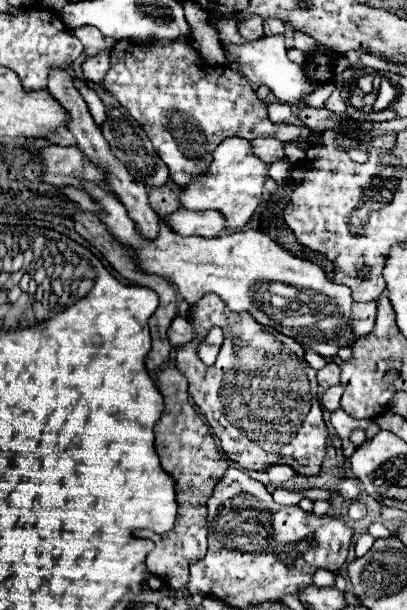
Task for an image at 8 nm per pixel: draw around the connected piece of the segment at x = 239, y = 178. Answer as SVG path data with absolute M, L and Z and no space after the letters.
M240 137L224 139L224 143L220 143L212 153L210 167L200 177L186 183L180 193L180 205L188 211L220 211L226 219L226 229L240 229L250 221L262 201L266 169L268 167L252 155L250 141Z

